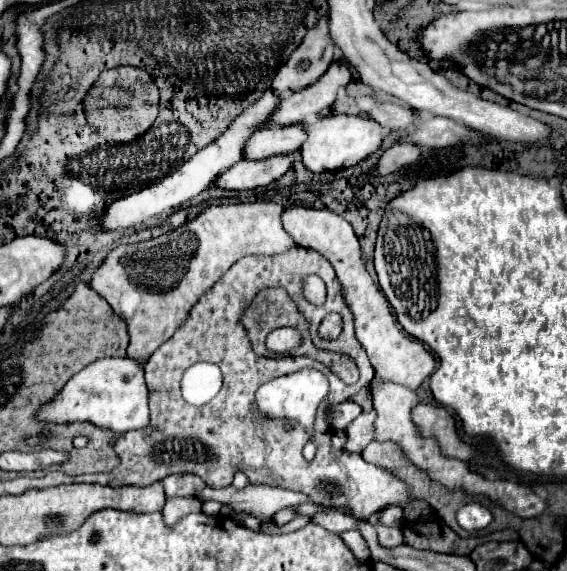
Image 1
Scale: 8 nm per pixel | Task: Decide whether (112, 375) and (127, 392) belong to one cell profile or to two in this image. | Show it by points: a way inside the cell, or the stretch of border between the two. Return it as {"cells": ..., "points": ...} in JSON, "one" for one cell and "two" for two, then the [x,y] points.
{"cells":"one","points":[[118,386]]}

